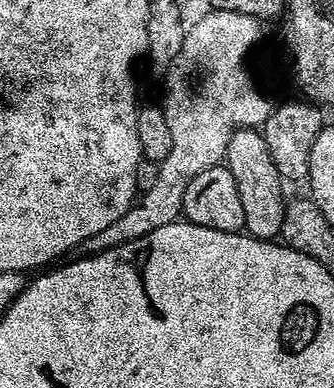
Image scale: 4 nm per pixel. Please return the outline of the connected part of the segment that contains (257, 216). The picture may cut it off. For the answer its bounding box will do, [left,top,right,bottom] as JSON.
[223,127,286,240]

